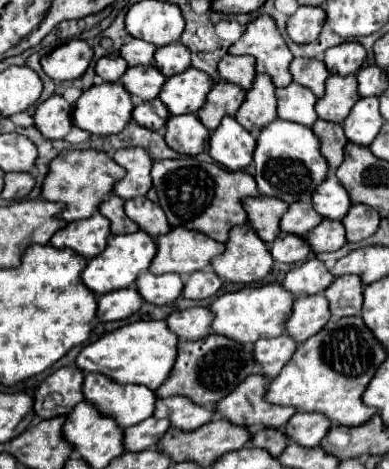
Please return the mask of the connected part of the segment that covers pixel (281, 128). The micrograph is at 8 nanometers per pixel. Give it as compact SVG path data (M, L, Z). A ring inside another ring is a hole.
M274 119L260 131L254 151L254 165L254 179L260 193L284 199L286 203L310 201L316 185L320 185L328 175L328 165L320 155L318 137L312 133L312 129L282 119Z

